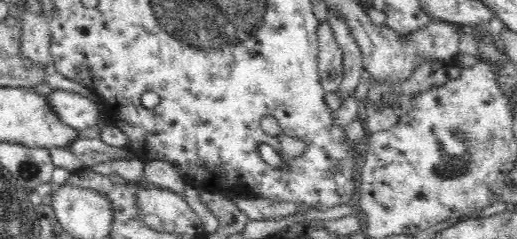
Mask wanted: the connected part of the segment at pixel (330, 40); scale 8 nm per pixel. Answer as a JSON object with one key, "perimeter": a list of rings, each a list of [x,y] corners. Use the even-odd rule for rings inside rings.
{"perimeter":[[[327,20],[318,29],[318,68],[323,91],[338,92],[343,80],[343,50]]]}

